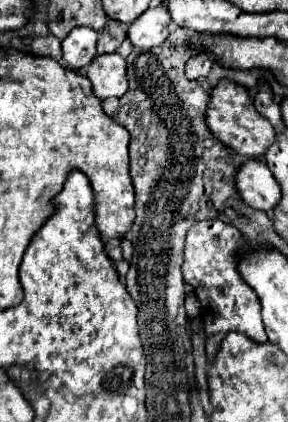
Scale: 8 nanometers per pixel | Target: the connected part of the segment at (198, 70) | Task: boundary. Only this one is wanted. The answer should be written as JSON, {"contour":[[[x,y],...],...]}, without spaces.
{"contour":[[[198,52],[186,62],[186,76],[190,80],[196,80],[200,76],[208,76],[210,66],[212,66],[212,60],[208,58],[208,54],[206,52]]]}

